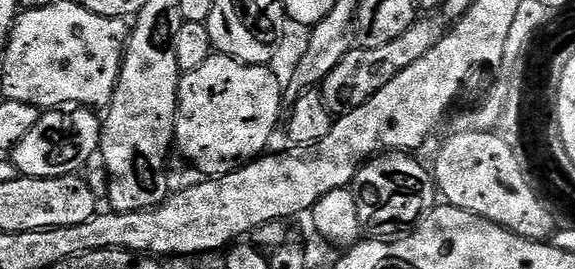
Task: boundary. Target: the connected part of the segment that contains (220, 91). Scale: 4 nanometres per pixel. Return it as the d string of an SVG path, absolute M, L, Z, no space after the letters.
M214 53L209 56L207 61L203 61L203 65L199 65L199 69L191 69L184 72L181 76L181 84L179 85L179 93L177 94L177 124L173 130L173 138L175 140L176 150L181 150L181 155L189 163L194 163L199 170L202 171L202 176L216 177L226 175L235 169L245 166L246 163L252 163L254 159L266 154L269 142L273 139L273 130L277 127L277 122L282 122L283 107L281 111L281 103L283 104L283 83L282 80L277 80L275 76L269 72L270 68L265 65L255 63L241 63L238 59L232 59L230 55Z

